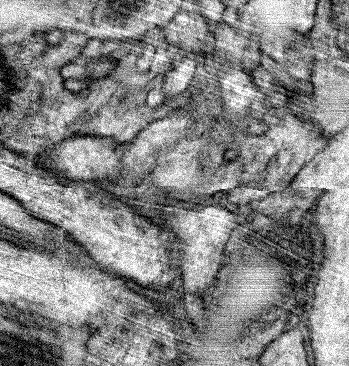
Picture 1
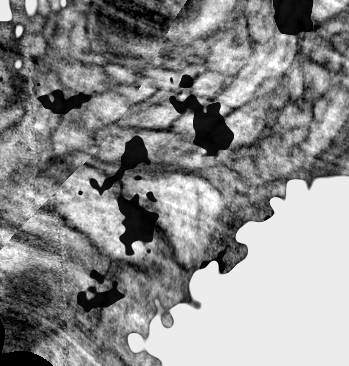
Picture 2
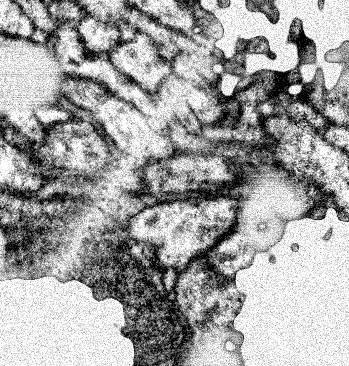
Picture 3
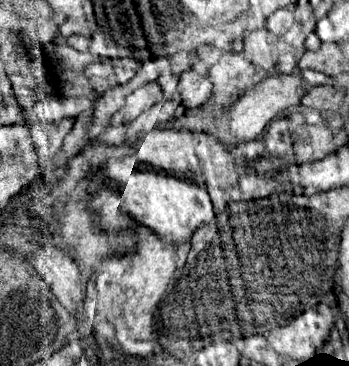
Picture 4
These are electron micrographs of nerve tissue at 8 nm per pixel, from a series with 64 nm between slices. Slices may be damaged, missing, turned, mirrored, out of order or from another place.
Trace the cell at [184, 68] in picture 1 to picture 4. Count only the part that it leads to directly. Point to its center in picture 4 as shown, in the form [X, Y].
[196, 90]

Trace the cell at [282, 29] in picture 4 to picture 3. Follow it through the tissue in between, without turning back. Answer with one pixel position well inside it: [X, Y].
[67, 11]

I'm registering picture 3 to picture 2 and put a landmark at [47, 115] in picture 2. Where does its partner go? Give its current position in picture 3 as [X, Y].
[280, 119]

